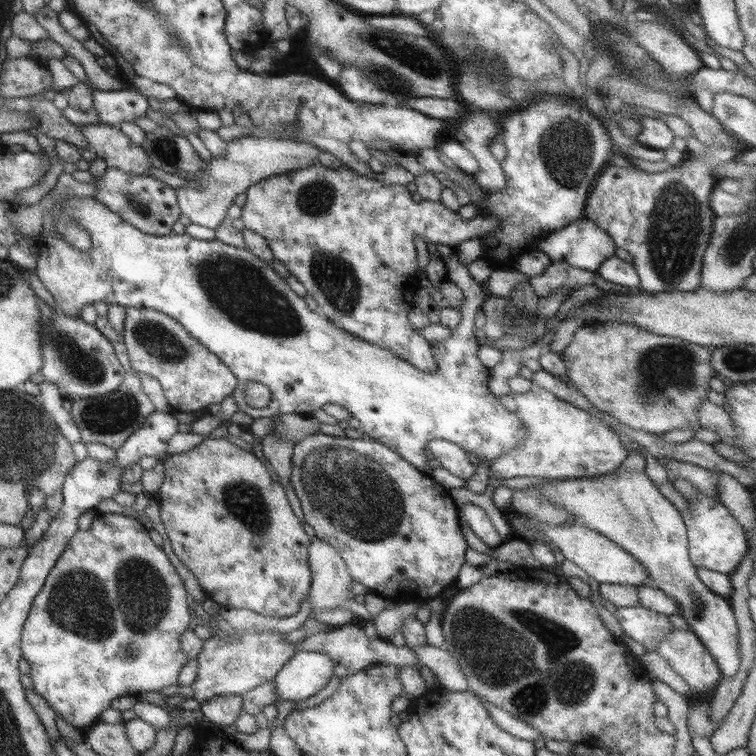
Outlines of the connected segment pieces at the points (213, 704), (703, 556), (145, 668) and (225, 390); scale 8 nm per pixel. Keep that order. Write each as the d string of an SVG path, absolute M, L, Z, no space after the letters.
M238 695L214 696L198 708L199 715L206 716L210 722L221 728L234 726L242 711L242 696Z
M698 490L697 500L698 503L688 500L690 512L683 517L687 526L690 560L695 567L731 575L740 566L742 559L749 554L750 540L747 532L718 498L711 498Z
M116 513L98 514L93 518L92 526L88 530L77 530L70 539L68 546L62 551L60 558L52 567L42 590L34 597L32 606L24 622L21 634L21 652L24 660L30 663L30 676L33 681L33 692L40 694L56 715L62 715L66 722L69 722L76 729L85 731L98 722L97 718L102 716L104 710L108 710L111 702L116 698L140 696L145 692L157 692L167 686L177 684L178 675L184 665L189 662L188 656L182 652L180 646L181 635L188 629L192 618L188 611L191 602L189 594L184 589L184 583L176 568L170 563L164 549L156 546L148 535L149 529L140 520L133 516L125 516Z
M126 307L123 332L132 370L159 380L173 411L198 412L210 404L221 403L235 391L236 375L200 344L175 318L163 312L142 307Z

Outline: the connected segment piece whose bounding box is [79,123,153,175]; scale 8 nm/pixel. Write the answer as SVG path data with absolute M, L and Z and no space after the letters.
M96 123L79 125L83 135L86 137L88 146L92 147L97 157L102 158L109 168L116 168L128 175L149 175L152 162L142 145L134 144L124 134L119 125L98 125Z

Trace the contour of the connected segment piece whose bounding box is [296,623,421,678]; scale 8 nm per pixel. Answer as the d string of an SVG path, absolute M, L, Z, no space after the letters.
M346 624L342 626L332 627L326 633L311 634L306 640L296 644L296 651L324 652L332 658L334 662L334 676L342 678L356 674L365 668L374 665L391 665L396 667L408 666L421 668L418 658L414 656L414 652L405 645L398 647L389 640L376 636L375 640L368 639L365 630L354 624Z

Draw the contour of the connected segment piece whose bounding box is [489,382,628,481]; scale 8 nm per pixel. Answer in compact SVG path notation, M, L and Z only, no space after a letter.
M533 382L532 388L526 394L513 394L515 401L517 402L516 413L521 418L520 422L526 428L526 438L521 446L517 446L514 450L509 450L504 454L501 454L491 465L489 466L489 476L494 478L494 480L500 479L501 481L506 478L514 478L514 476L538 476L538 478L584 478L584 477L598 477L602 474L609 474L615 472L617 468L624 462L624 459L628 456L628 452L624 449L620 439L618 439L618 435L611 430L611 428L598 416L589 413L587 410L583 408L578 408L565 400L562 400L558 396L554 396L551 392L548 392L545 388L538 386L535 382Z

